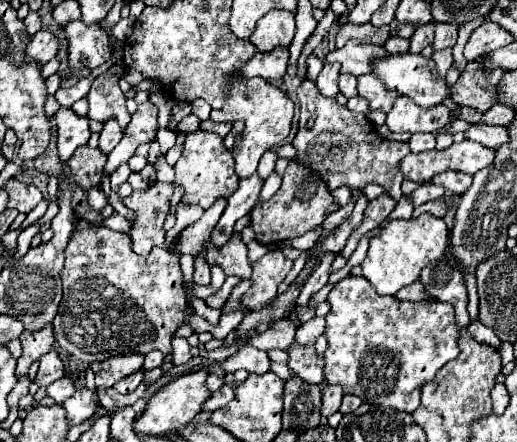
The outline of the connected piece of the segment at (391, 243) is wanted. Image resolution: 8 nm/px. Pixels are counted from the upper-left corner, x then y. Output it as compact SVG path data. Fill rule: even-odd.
M422 214L410 220L392 220L378 238L370 240L370 250L362 262L362 274L372 282L378 294L396 294L404 286L420 278L420 272L430 262L440 260L448 248L448 228L442 218Z

